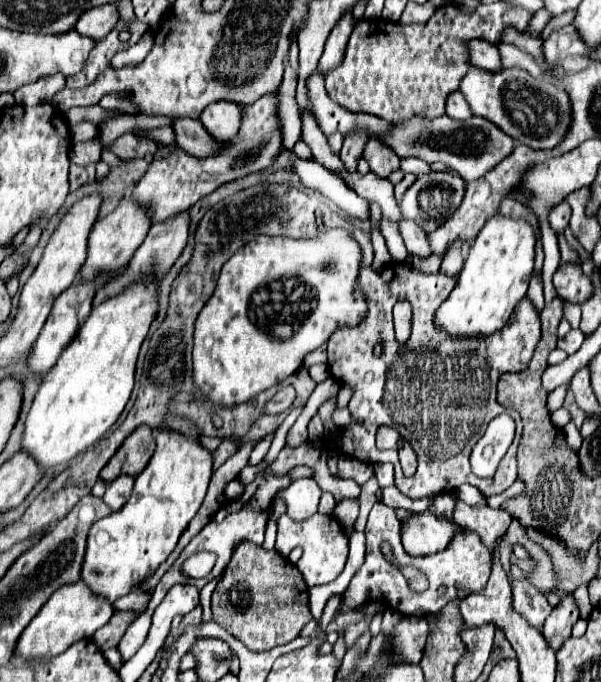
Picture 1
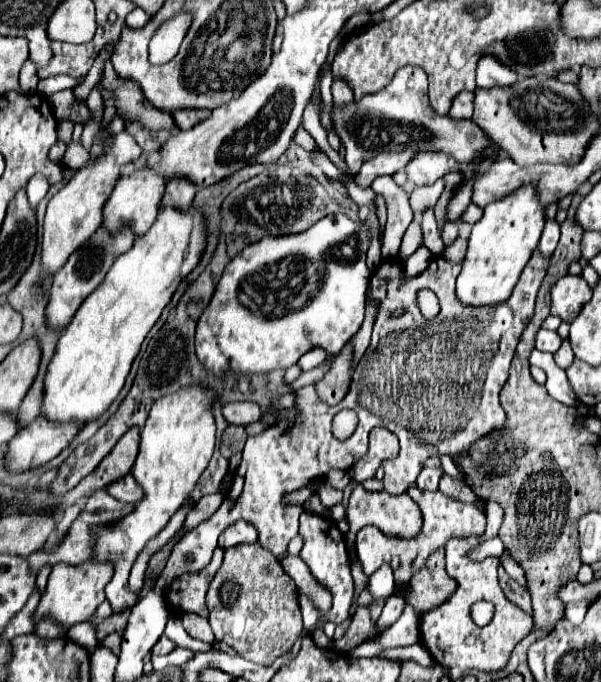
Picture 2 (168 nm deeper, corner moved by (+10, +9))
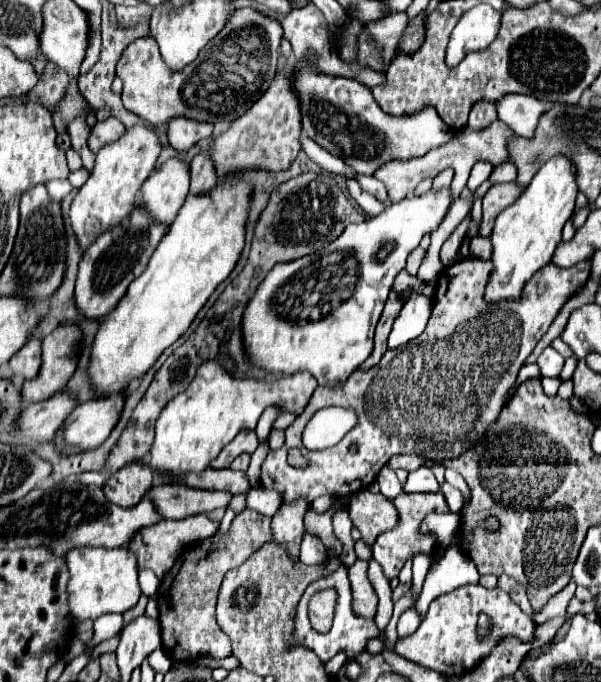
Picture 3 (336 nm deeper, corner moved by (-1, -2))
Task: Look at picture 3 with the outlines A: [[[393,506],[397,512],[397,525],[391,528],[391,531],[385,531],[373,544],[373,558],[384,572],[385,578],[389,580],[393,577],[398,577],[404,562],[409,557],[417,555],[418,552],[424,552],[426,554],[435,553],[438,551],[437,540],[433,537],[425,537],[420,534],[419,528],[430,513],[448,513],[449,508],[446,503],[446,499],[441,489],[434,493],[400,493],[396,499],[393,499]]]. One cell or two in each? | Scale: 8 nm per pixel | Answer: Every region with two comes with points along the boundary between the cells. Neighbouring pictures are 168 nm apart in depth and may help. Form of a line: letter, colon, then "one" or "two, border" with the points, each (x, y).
A: one

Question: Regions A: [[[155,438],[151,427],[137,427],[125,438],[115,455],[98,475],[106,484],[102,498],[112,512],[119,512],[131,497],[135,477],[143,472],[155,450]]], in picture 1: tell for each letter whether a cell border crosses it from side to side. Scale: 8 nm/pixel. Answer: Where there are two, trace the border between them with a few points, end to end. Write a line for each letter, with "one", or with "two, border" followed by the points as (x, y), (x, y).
A: two, border (134, 477), (123, 474), (106, 484)

